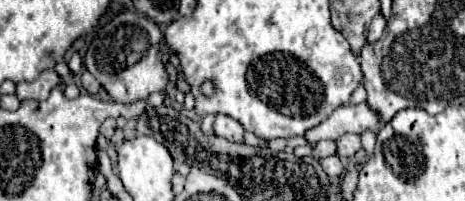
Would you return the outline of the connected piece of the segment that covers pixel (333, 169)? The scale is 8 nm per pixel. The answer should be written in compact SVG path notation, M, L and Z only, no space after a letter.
M327 156L321 160L321 166L323 170L329 174L329 176L341 176L345 172L345 164L341 162L339 156Z

